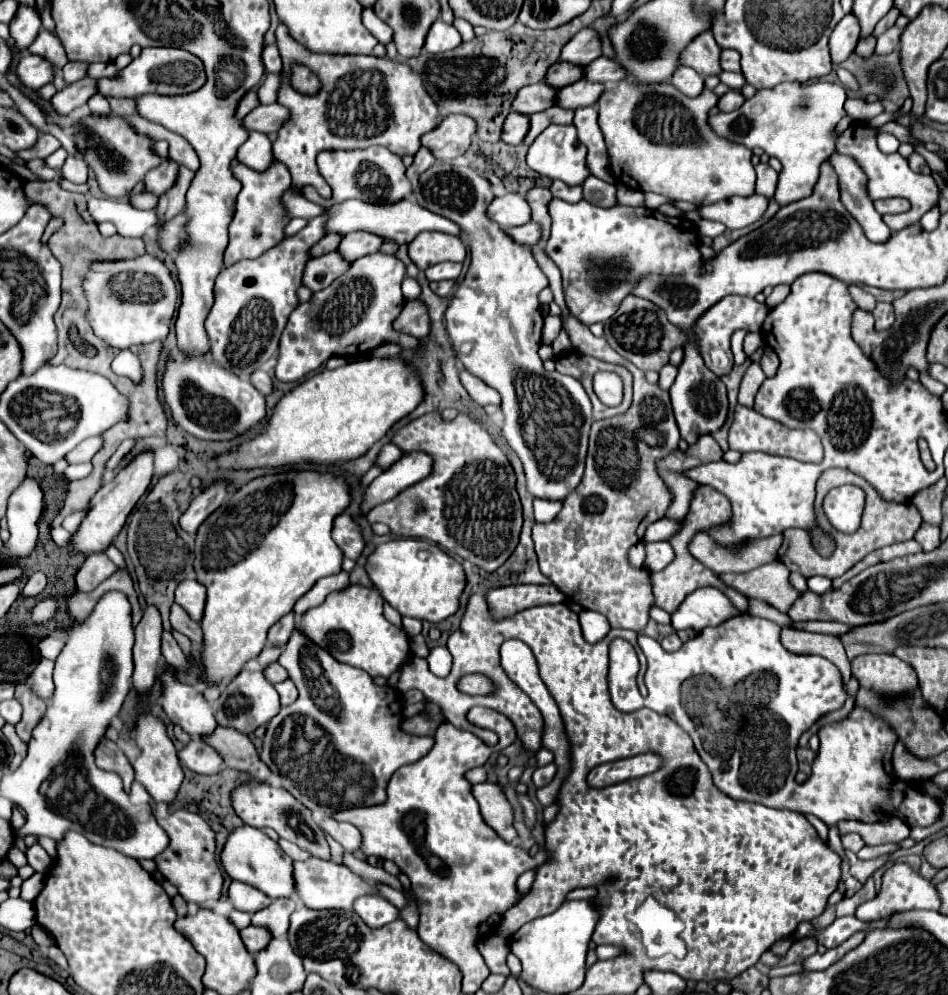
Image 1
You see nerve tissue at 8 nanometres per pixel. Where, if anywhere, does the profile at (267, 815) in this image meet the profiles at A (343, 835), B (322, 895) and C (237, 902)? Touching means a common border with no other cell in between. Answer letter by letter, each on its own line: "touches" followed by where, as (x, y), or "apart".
A: touches (321, 828)
B: touches (320, 858)
C: apart

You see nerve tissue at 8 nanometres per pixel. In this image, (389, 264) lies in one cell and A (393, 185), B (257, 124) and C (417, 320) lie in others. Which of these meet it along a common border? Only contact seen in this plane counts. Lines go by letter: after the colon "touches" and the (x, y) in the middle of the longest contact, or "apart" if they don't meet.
A: apart
B: apart
C: touches (399, 330)

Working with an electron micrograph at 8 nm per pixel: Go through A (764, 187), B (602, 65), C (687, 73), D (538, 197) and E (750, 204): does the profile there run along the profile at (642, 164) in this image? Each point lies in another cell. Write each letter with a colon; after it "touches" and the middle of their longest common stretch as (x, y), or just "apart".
A: touches (756, 178)
B: touches (616, 82)
C: touches (683, 93)
D: apart
E: touches (726, 199)

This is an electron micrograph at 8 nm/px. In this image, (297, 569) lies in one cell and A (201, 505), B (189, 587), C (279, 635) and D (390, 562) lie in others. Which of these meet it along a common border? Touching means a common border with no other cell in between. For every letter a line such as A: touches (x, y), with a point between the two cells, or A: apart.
A: touches (211, 513)
B: touches (205, 598)
C: touches (274, 623)
D: apart

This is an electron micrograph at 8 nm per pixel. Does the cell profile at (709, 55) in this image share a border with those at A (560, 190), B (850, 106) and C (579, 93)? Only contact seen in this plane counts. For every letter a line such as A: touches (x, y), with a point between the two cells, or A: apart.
A: apart
B: apart
C: apart

